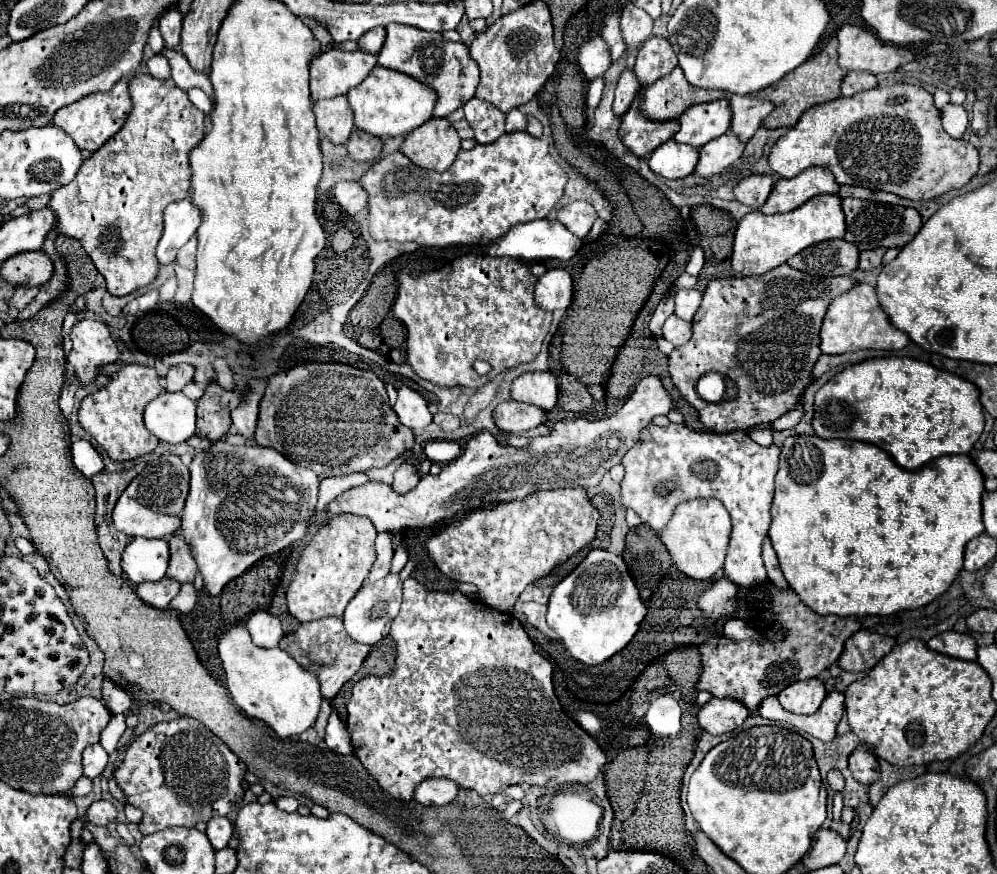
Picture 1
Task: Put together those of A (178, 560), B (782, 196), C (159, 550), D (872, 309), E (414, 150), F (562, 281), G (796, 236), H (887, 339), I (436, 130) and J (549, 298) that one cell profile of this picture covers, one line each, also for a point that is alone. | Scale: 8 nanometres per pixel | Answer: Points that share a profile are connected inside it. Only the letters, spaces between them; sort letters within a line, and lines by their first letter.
A
B
C
D H
E I
F J
G

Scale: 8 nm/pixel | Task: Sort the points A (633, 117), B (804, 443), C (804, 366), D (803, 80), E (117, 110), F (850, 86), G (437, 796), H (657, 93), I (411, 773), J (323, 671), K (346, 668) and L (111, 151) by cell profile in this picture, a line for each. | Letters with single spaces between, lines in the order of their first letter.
A
B
C
D
E
F
G
H
I
J K
L

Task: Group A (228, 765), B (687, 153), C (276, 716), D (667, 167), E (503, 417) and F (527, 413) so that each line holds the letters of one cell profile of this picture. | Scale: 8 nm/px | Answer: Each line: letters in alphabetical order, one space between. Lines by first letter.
A
B D
C
E F

